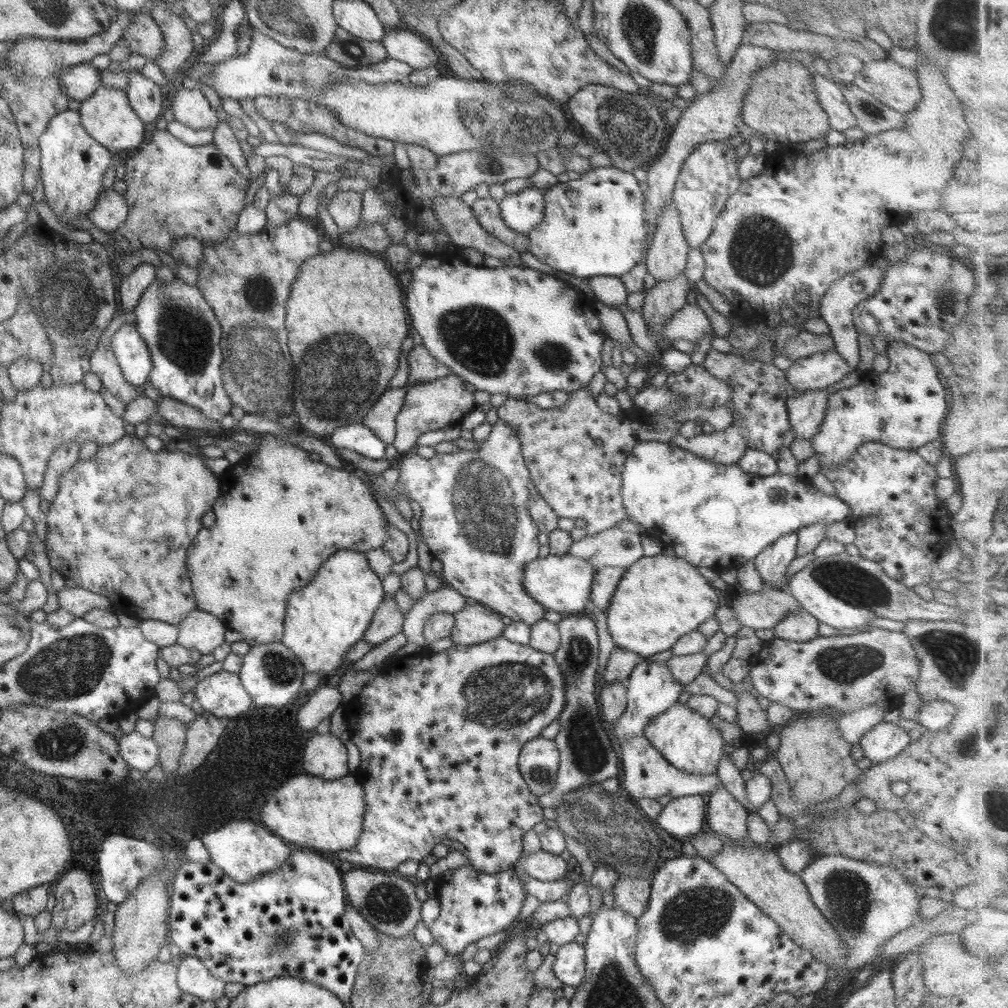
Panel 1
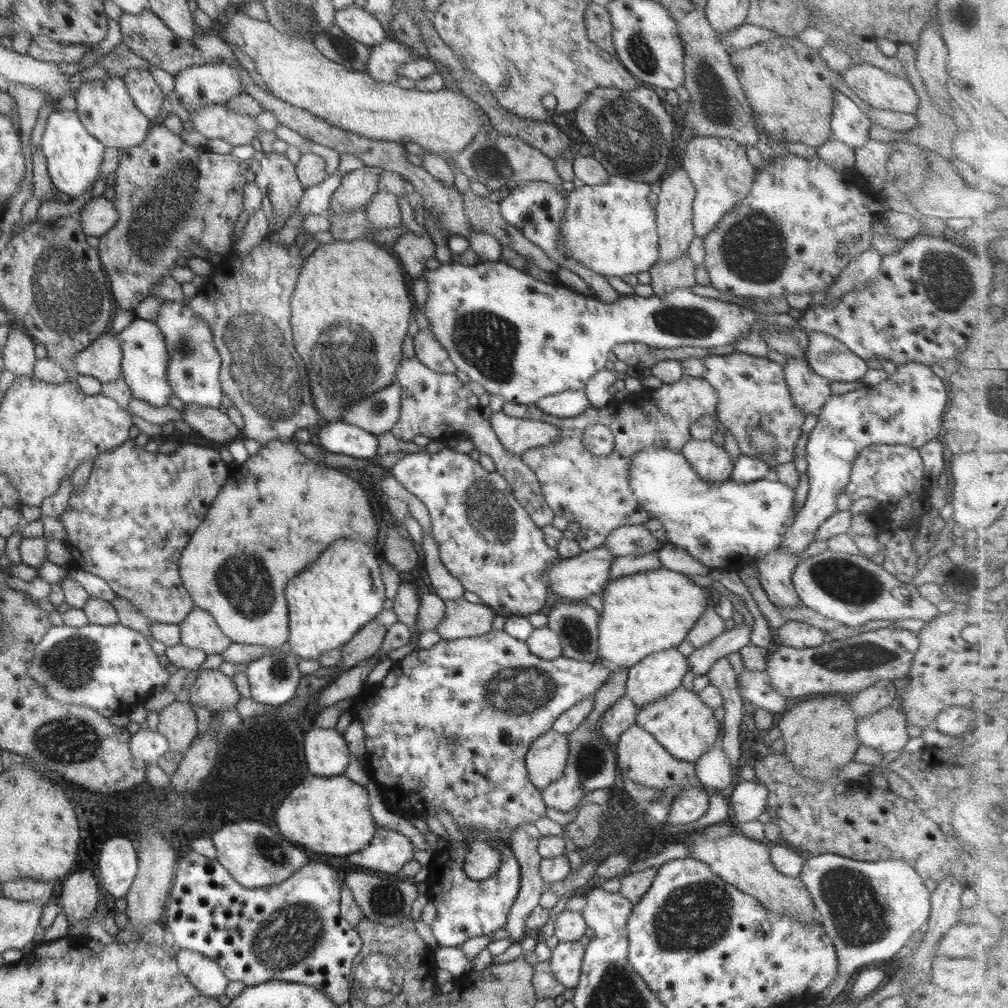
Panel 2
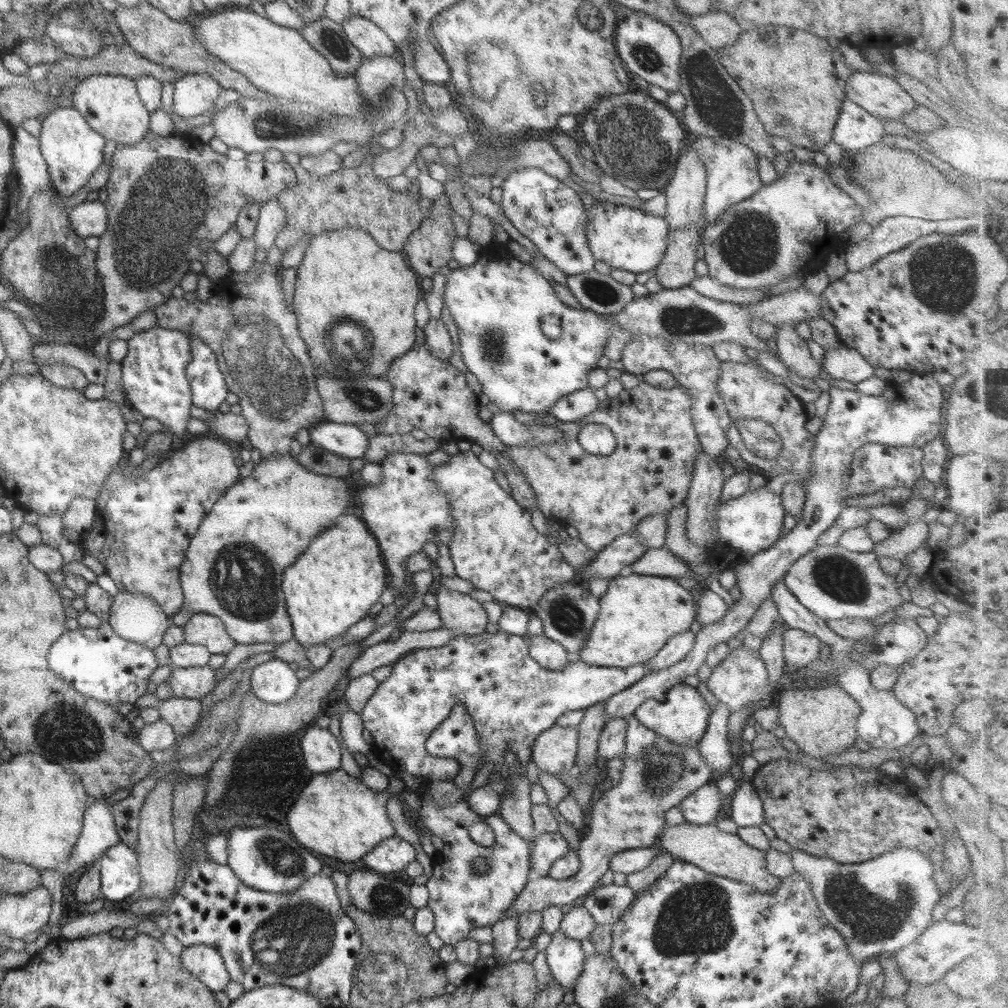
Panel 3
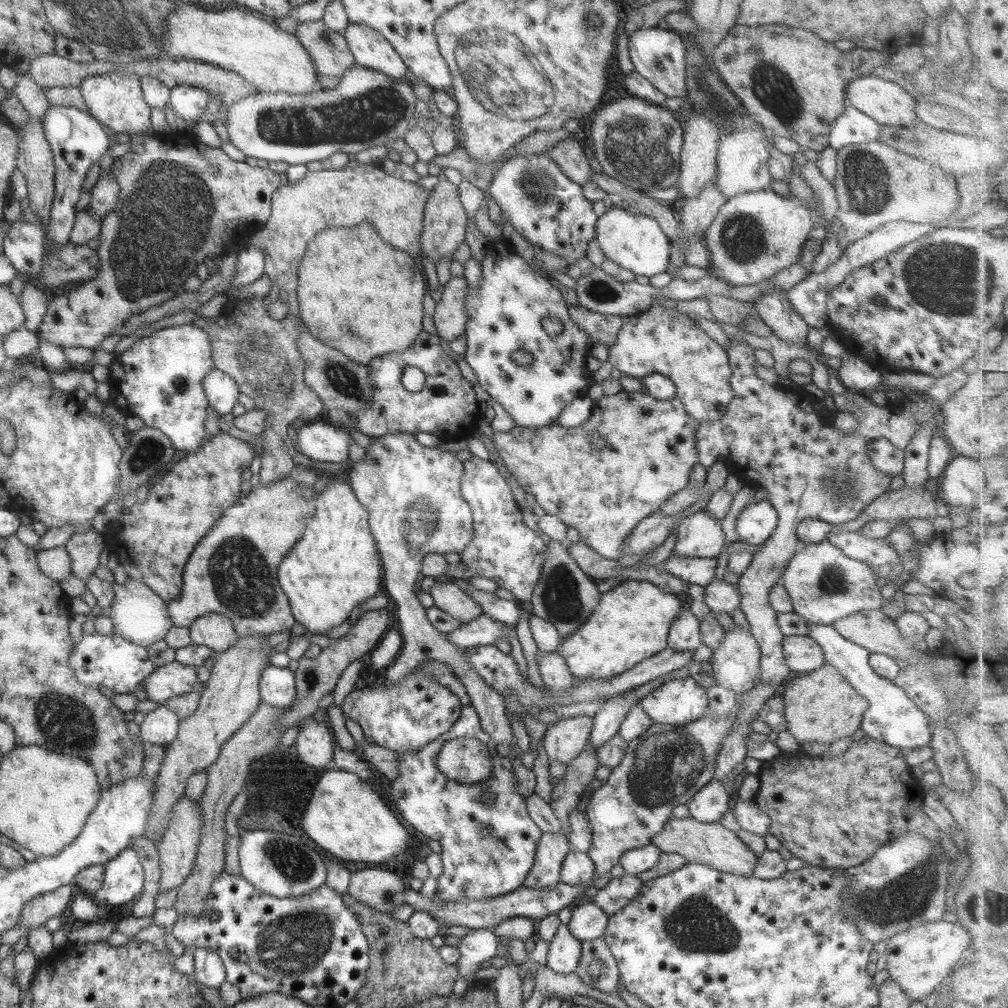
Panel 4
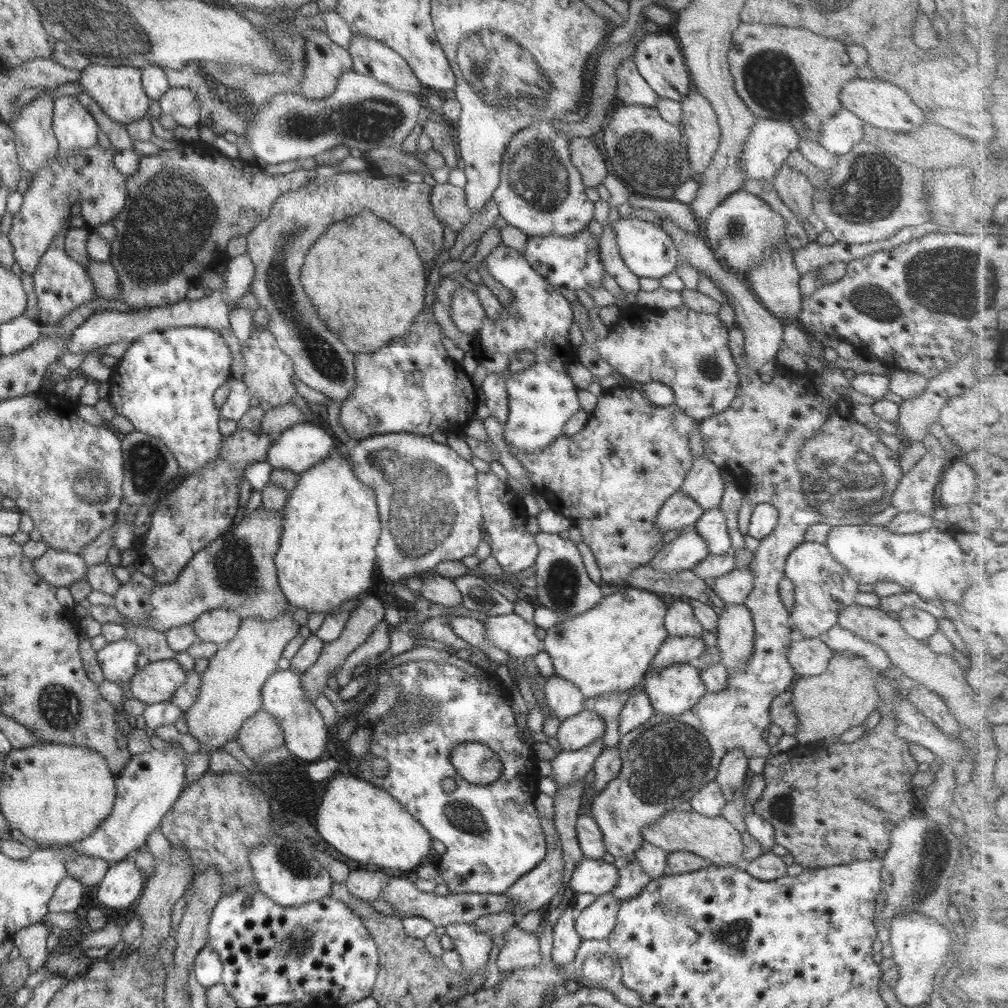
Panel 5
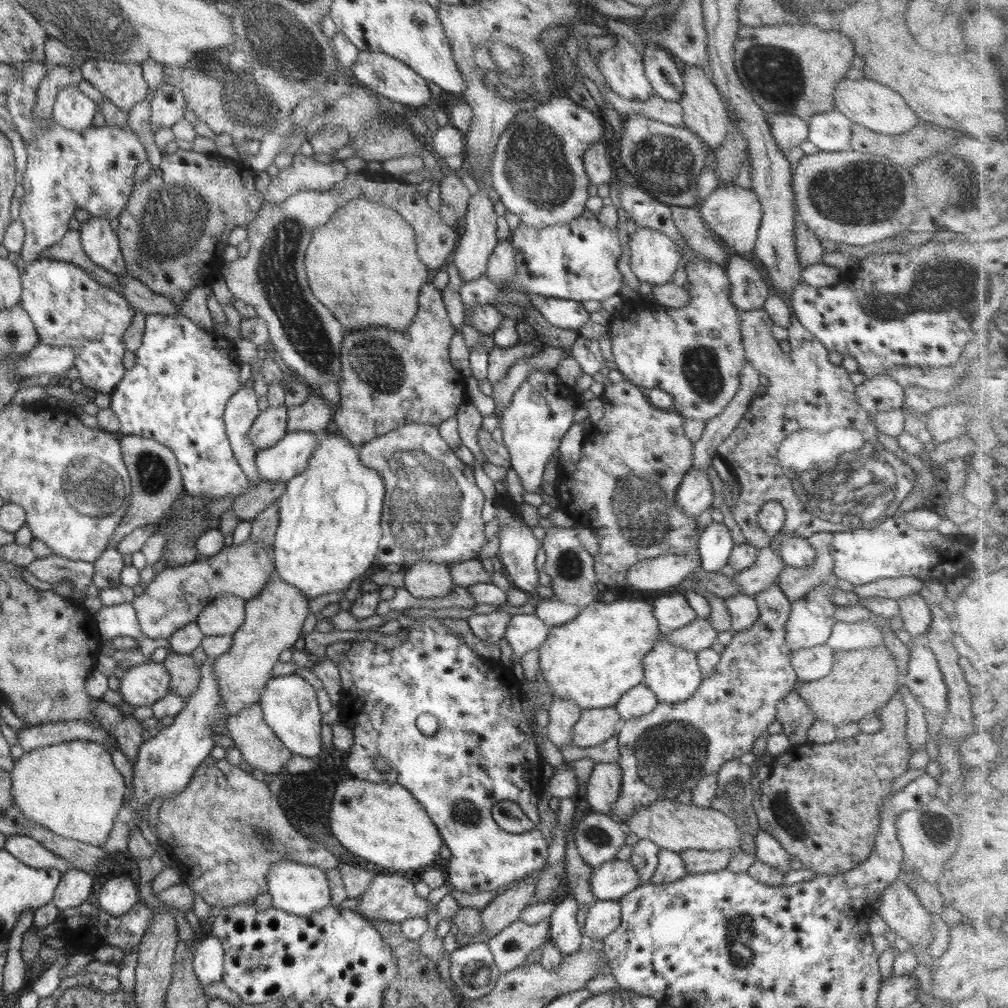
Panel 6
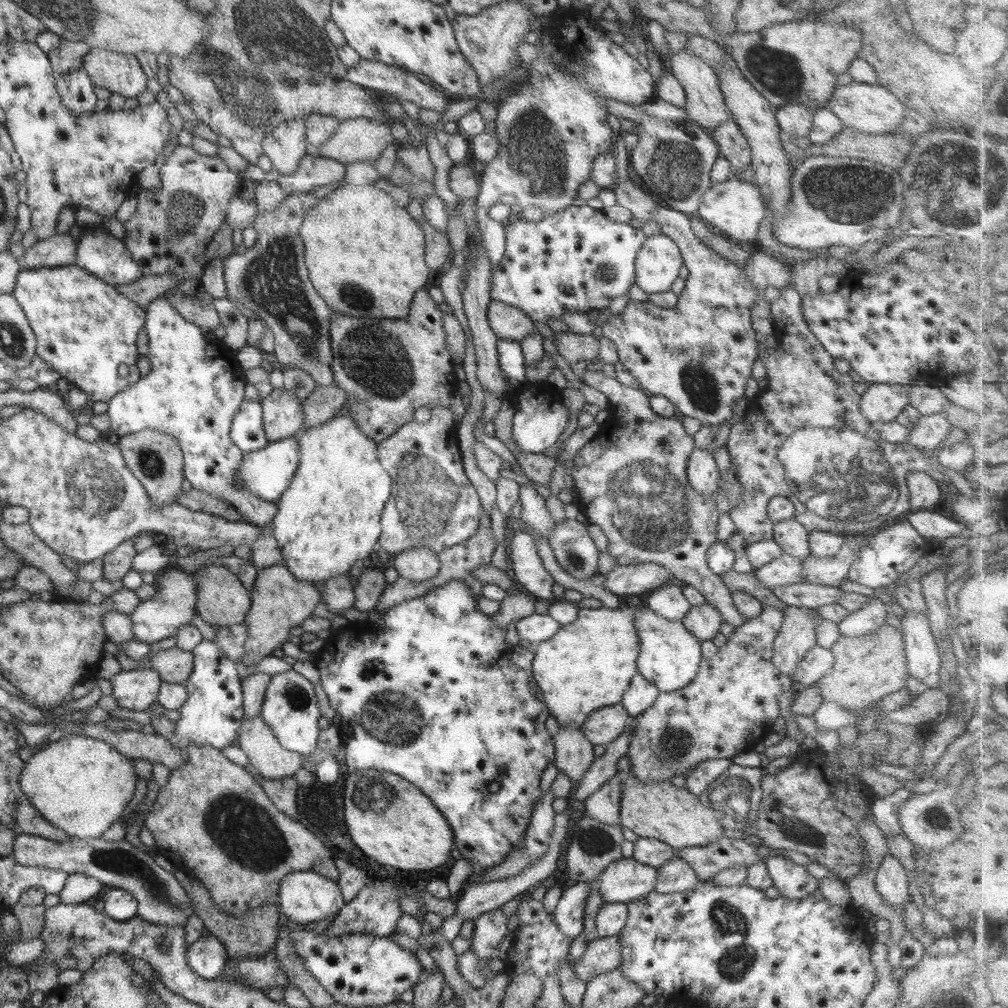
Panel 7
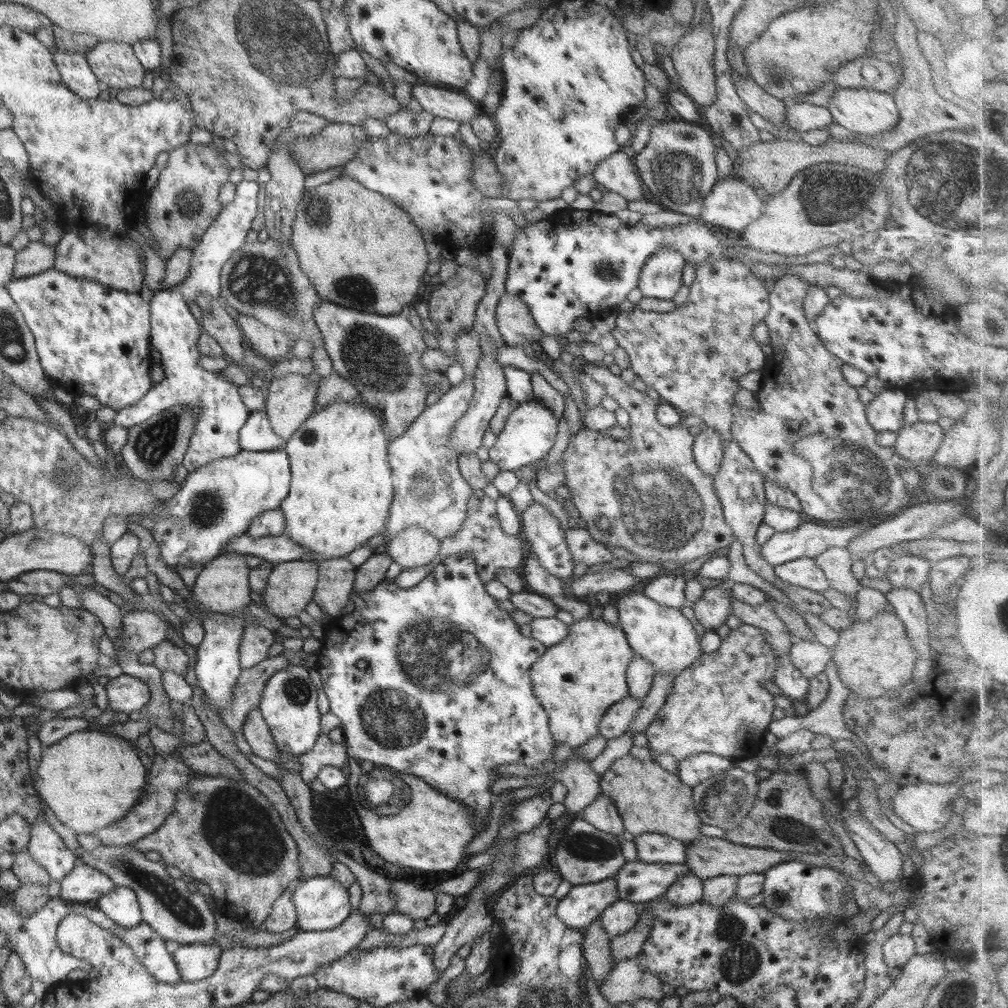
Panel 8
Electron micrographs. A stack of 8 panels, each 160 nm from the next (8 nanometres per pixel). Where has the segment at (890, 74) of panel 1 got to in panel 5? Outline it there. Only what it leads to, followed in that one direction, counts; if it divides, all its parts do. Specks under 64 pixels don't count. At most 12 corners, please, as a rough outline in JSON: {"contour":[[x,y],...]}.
{"contour":[[849,80],[844,109],[878,129],[902,132],[924,114],[884,80]]}

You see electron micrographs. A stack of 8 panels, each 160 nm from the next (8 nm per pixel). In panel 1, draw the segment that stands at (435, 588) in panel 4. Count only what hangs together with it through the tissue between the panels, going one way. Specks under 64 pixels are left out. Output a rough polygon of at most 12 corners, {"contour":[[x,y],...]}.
{"contour":[[468,604],[455,616],[454,644],[490,642],[505,629],[502,615]]}

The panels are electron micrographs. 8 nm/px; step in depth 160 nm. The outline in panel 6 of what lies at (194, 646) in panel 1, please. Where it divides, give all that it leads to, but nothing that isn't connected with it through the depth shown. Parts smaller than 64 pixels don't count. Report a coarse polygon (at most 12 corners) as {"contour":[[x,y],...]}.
{"contour":[[219,596],[195,623],[204,637],[233,635],[245,602]]}

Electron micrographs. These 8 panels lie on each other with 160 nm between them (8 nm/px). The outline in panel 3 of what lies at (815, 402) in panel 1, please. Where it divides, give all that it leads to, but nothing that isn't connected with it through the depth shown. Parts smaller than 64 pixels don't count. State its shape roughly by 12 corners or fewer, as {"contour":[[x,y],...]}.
{"contour":[[794,322],[776,325],[777,355],[799,377],[819,378],[811,356]]}

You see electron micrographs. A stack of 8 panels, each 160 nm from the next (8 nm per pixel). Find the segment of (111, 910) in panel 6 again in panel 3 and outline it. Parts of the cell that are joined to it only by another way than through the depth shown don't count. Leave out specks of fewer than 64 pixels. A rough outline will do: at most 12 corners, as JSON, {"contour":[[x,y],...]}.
{"contour":[[121,842],[100,862],[102,898],[122,902],[140,888],[140,862]]}

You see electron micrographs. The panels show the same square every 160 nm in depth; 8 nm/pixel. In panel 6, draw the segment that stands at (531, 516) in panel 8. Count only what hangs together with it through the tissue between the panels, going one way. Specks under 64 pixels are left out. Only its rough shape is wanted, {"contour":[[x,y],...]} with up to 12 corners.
{"contour":[[534,370],[502,411],[511,468],[535,493],[577,396]]}

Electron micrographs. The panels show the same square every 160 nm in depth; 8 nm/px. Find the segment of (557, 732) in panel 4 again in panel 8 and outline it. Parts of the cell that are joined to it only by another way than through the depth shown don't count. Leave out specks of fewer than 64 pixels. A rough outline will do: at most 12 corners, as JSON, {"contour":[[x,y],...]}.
{"contour":[[630,695],[613,704],[599,722],[606,739],[625,734],[641,701]]}

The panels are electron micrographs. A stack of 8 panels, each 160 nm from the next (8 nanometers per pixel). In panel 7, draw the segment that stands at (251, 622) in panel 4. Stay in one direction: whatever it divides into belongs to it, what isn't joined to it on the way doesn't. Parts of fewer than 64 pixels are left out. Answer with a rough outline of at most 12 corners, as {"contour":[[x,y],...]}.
{"contour":[[194,574],[158,575],[155,595],[129,614],[134,639],[175,637],[197,614]]}

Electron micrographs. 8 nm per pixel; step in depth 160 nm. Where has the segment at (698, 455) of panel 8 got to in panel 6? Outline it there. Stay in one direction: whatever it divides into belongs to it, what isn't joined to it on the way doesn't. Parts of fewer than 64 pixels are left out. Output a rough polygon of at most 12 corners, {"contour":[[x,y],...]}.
{"contour":[[692,466],[676,492],[676,505],[697,517],[712,505],[706,470]]}

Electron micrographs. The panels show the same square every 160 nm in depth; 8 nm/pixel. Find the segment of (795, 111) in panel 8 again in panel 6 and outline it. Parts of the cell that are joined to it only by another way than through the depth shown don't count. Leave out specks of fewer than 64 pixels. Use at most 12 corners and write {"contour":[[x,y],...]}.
{"contour":[[769,114],[779,149],[807,146],[807,121],[793,114]]}

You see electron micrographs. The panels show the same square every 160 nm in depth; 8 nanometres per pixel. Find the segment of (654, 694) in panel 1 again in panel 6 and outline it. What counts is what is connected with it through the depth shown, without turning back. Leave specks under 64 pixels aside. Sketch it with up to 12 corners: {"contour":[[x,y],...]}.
{"contour":[[682,592],[660,596],[652,606],[667,632],[698,617]]}

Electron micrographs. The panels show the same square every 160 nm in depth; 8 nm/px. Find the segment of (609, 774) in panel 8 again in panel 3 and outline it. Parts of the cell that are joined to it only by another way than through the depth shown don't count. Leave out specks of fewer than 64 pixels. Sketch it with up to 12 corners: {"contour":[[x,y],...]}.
{"contour":[[714,823],[665,825],[665,853],[774,895],[764,851]]}

